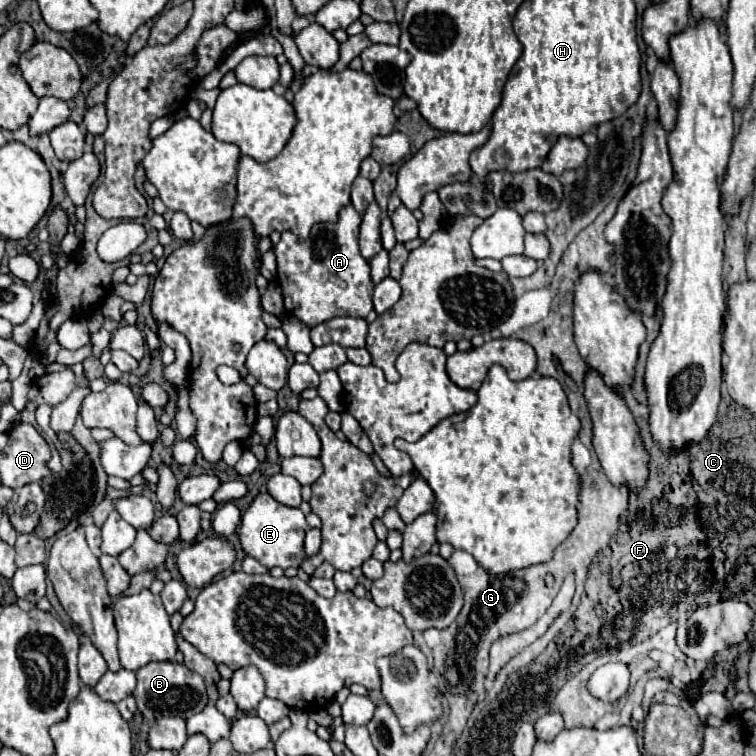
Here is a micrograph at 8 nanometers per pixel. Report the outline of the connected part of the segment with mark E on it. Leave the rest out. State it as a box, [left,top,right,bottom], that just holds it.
[238,492,310,570]

